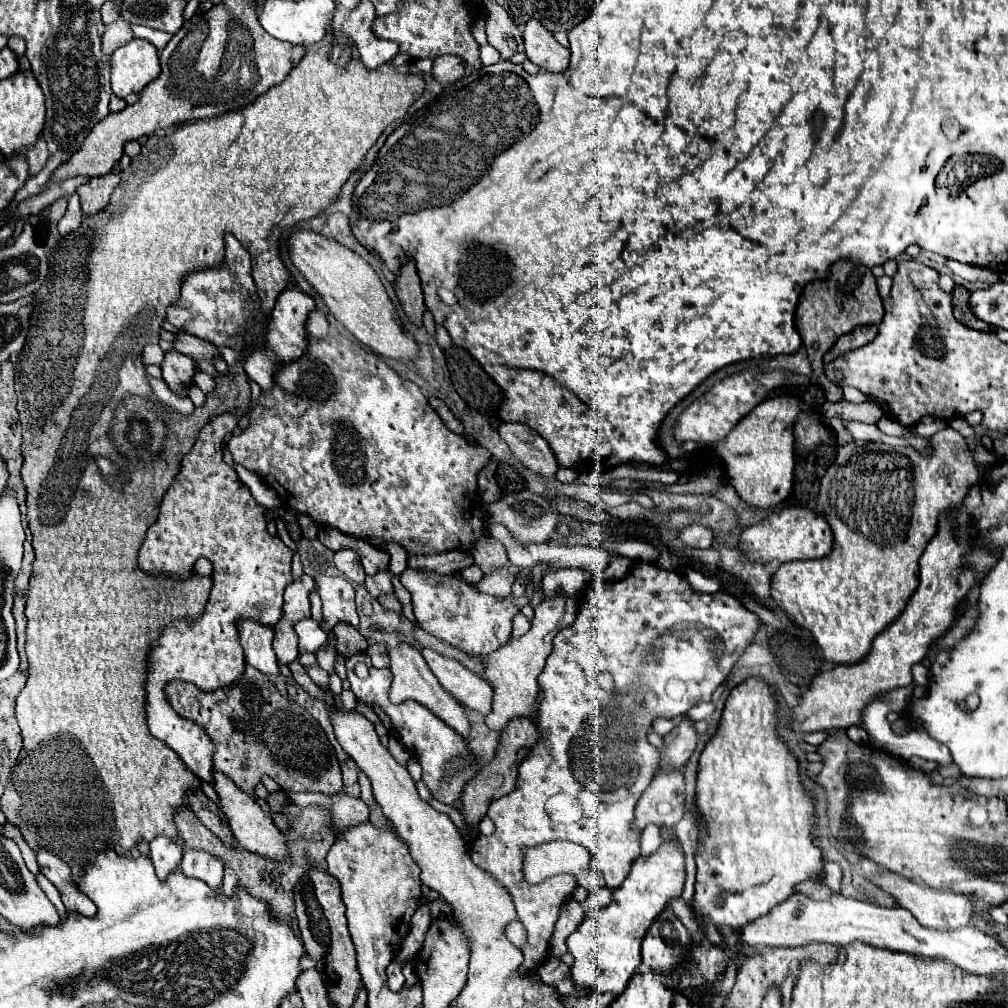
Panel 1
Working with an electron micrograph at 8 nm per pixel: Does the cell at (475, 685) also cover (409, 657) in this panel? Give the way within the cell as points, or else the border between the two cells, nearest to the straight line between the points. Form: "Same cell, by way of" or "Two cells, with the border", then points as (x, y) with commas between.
Two cells, with the border (419, 648), (427, 666), (437, 677), (441, 686), (460, 703)

